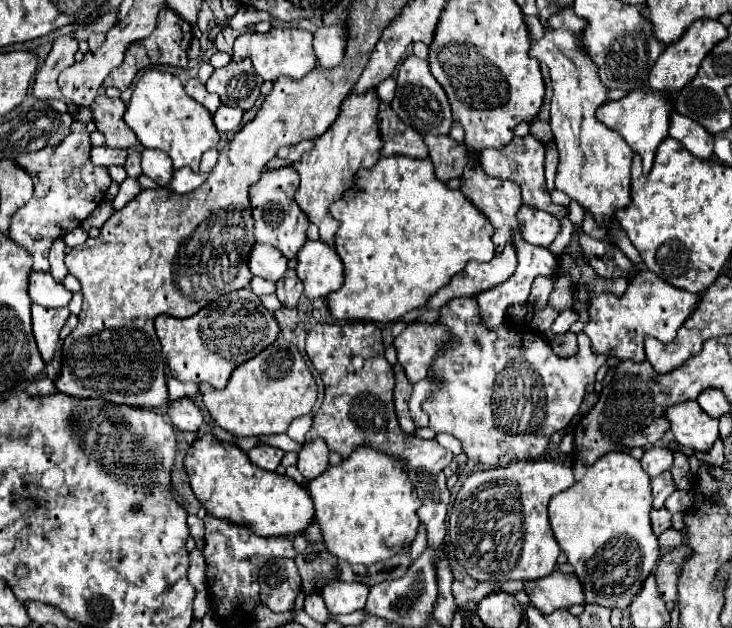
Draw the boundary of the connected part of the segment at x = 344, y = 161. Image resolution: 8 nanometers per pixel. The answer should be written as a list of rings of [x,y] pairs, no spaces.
[[[370,89],[370,93],[350,93],[346,101],[342,103],[342,111],[338,119],[330,125],[330,129],[314,139],[314,147],[302,155],[300,161],[294,163],[294,169],[300,173],[300,187],[296,193],[296,203],[300,209],[308,215],[310,223],[318,225],[320,239],[334,245],[334,233],[338,229],[338,221],[330,217],[328,207],[342,199],[348,189],[354,187],[356,173],[362,167],[372,167],[382,149],[382,139],[378,137],[378,105],[380,97],[376,89]]]

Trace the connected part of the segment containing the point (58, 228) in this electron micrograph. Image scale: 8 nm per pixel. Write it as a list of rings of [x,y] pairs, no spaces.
[[[78,121],[70,125],[70,135],[60,145],[46,145],[40,151],[20,155],[18,167],[24,167],[32,177],[34,197],[30,199],[30,207],[18,209],[18,217],[12,217],[10,237],[32,255],[32,269],[48,271],[48,251],[52,241],[76,229],[104,201],[104,193],[112,179],[106,167],[92,165],[88,131],[86,125]]]

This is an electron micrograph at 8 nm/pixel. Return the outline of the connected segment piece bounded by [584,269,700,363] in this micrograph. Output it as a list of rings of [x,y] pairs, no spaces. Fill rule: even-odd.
[[[648,269],[638,271],[628,285],[628,291],[622,297],[614,297],[612,293],[600,293],[588,305],[590,321],[584,333],[592,341],[592,351],[596,355],[630,359],[634,363],[642,363],[644,357],[644,337],[656,337],[662,343],[672,343],[676,331],[684,325],[684,321],[694,313],[700,301],[700,293],[686,293],[686,289],[674,289],[674,285],[666,285],[656,273]]]

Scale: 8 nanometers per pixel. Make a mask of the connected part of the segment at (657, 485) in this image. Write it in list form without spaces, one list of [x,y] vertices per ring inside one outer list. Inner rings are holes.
[[[666,471],[656,479],[652,479],[652,489],[654,489],[654,507],[664,507],[664,501],[676,491],[672,473]]]

